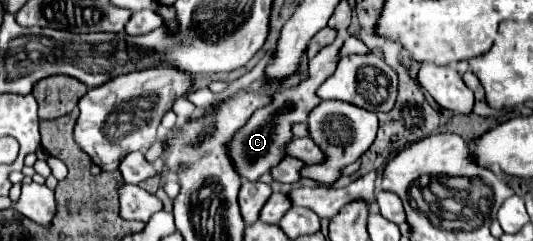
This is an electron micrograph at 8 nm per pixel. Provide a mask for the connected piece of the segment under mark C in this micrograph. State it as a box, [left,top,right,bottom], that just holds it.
[228,34,344,182]

